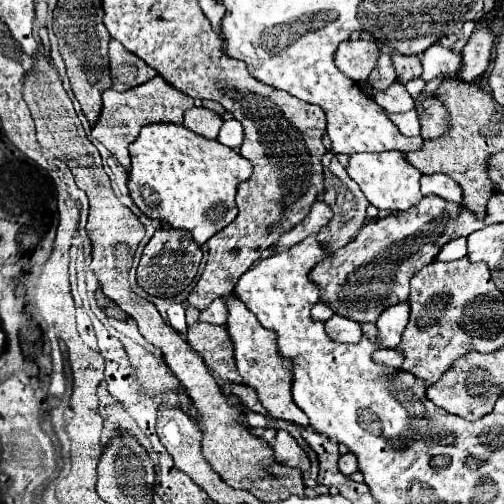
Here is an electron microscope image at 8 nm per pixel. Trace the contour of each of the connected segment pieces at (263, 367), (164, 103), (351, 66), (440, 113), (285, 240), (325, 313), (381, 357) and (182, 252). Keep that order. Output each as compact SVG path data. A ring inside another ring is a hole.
M233 294L227 298L227 308L229 308L227 330L235 346L235 362L237 362L239 374L243 376L243 382L255 388L261 404L267 408L271 418L281 418L307 428L309 418L297 408L297 404L293 404L293 398L289 392L289 364L285 364L285 360L277 356L277 336L261 328L257 318Z
M155 76L147 80L141 86L135 86L125 92L117 90L107 90L103 92L103 112L101 120L93 128L93 138L101 142L119 162L125 170L131 168L131 158L129 158L129 144L133 144L141 132L143 126L147 124L159 124L159 122L169 122L169 124L183 124L183 114L185 110L193 108L193 100L185 96L183 92L177 92L169 84L161 80L161 76Z
M359 38L347 40L337 48L337 68L355 82L365 82L379 60L379 46L375 40Z
M435 96L415 98L415 110L419 114L423 140L435 140L449 132L449 112Z
M317 200L317 202L311 206L311 212L303 218L303 222L299 222L297 226L293 226L293 230L285 232L285 234L271 246L271 250L273 250L273 252L283 252L283 250L289 250L291 246L299 244L299 242L305 240L307 236L319 234L319 230L321 230L323 226L327 226L331 218L333 218L331 206L327 206L323 200Z
M317 302L317 304L311 308L311 316L313 316L313 320L317 320L317 322L327 322L327 320L333 316L333 310L329 310L327 304Z
M383 348L383 350L375 350L373 352L373 362L377 360L377 364L385 364L385 366L393 366L393 368L399 368L401 366L401 354L397 350L389 350L389 348Z
M159 228L143 250L137 268L137 284L151 296L173 298L193 282L199 262L201 262L201 248L193 244L191 236L185 236L185 232L173 232L173 228Z

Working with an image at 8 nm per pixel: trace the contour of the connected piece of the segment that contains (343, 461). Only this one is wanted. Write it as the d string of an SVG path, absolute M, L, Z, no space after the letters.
M353 452L341 454L337 466L339 466L339 472L343 472L345 476L351 476L353 472L357 472L357 458L355 458L355 454Z

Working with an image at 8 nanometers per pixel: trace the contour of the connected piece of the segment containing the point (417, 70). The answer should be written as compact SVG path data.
M393 54L393 64L397 70L397 82L407 84L413 78L419 78L423 68L417 56L401 56L401 54Z

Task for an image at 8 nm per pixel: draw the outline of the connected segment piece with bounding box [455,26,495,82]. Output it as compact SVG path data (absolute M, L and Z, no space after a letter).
M477 26L475 32L471 34L467 46L463 48L461 68L455 74L455 78L463 80L463 82L475 82L487 70L493 42L495 42L493 32L487 26Z

